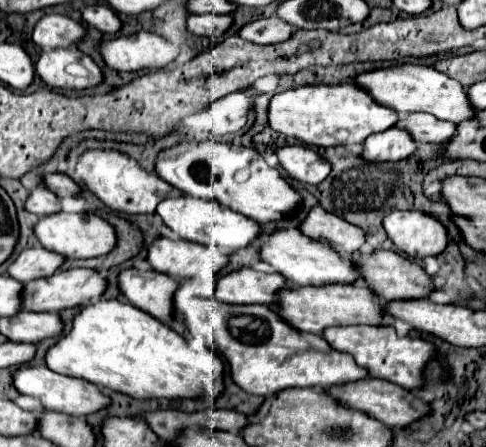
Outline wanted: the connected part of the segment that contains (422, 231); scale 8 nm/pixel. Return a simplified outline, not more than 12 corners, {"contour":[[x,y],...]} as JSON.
{"contour":[[392,211],[384,229],[418,261],[442,253],[442,223],[420,211]]}

